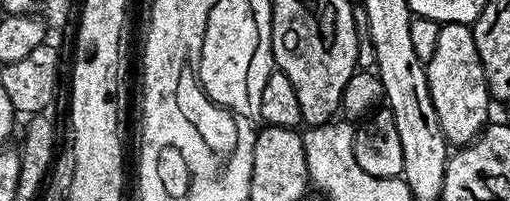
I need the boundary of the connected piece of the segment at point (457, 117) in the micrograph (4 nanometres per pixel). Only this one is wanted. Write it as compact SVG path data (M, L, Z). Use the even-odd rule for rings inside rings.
M459 23L442 24L438 31L437 50L434 51L433 58L426 62L426 67L430 97L448 144L455 147L470 144L486 128L490 120L489 103L491 104L472 26Z

